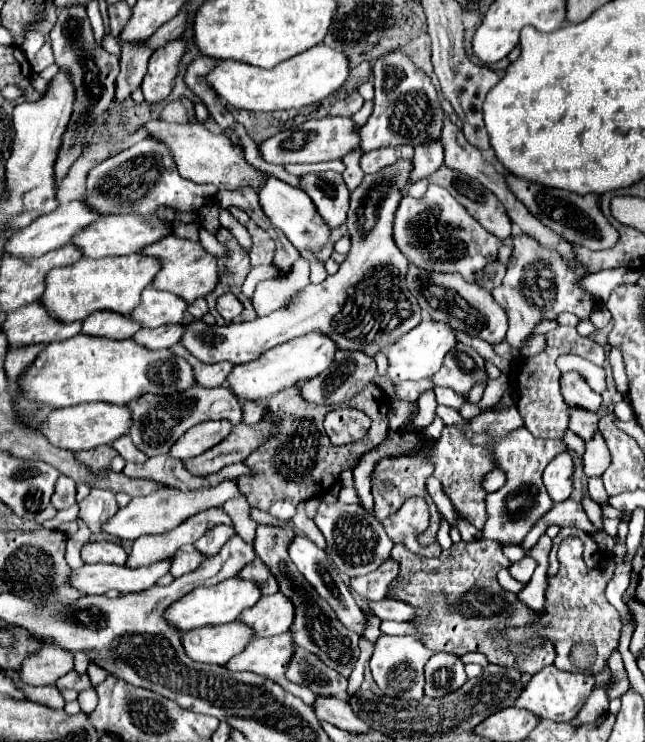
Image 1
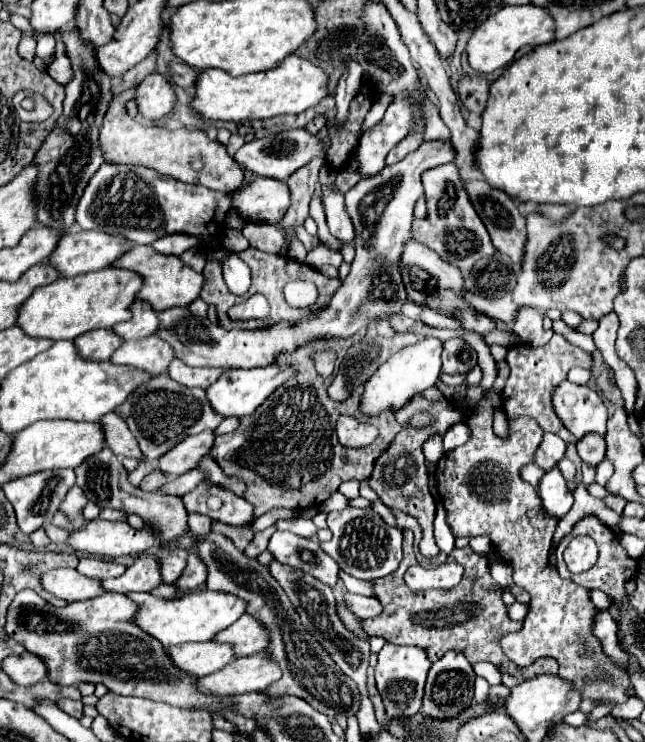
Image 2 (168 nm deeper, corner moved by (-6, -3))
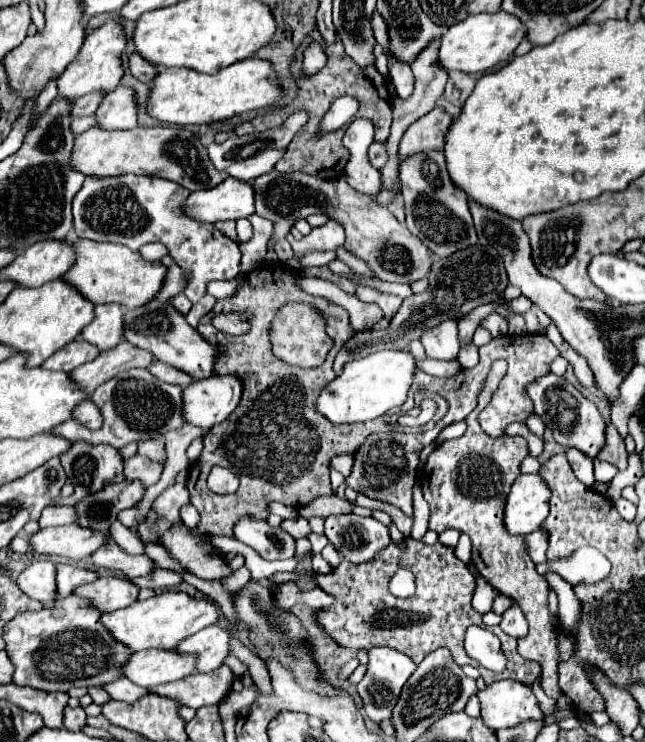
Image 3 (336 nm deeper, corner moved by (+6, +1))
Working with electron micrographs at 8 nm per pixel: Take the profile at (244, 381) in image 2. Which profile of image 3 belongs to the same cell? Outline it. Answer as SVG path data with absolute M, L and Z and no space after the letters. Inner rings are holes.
M210 376L204 378L202 382L192 382L188 388L184 388L182 394L184 422L198 426L202 430L210 430L214 424L220 424L228 418L228 414L238 406L240 394L242 394L242 386L240 386L240 378L236 376Z

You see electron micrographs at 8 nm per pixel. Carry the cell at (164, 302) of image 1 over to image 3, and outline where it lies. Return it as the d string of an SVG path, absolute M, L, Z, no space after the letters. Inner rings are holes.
M102 304L94 308L94 320L82 328L80 338L98 350L110 350L120 338L120 330L124 324L124 310L116 304Z

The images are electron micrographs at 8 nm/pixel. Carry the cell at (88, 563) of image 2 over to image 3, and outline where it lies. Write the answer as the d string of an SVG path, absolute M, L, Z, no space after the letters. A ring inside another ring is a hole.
M58 564L56 566L56 600L70 596L76 586L88 584L92 580L96 580L96 574L90 570L82 570L68 564Z

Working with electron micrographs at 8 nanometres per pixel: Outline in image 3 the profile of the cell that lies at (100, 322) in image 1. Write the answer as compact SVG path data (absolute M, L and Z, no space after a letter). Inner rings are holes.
M80 340L70 342L68 346L64 346L64 350L58 350L52 358L48 358L42 368L48 370L60 370L60 372L72 372L74 368L78 368L80 364L86 364L90 360L94 360L100 354L100 350L96 350L94 346L86 346Z

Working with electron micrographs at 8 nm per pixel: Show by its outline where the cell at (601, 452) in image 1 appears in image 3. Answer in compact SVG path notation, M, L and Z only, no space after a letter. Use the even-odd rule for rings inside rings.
M594 460L594 474L596 474L596 482L610 482L614 476L616 476L616 468L607 462L602 460Z

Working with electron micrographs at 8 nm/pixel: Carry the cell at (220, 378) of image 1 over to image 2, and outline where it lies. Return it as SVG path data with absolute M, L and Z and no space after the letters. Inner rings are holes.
M178 358L172 360L172 364L168 366L168 376L180 384L186 386L198 386L198 388L208 388L212 386L212 382L216 382L220 378L222 370L220 368L192 368L184 362L180 362Z

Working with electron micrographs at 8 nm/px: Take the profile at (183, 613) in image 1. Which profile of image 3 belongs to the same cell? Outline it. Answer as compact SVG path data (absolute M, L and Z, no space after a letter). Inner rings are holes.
M162 592L144 602L134 602L128 608L108 612L100 616L100 622L108 628L112 638L130 652L138 650L174 650L184 638L196 634L198 630L214 624L218 620L218 606L208 598L190 598L184 592Z

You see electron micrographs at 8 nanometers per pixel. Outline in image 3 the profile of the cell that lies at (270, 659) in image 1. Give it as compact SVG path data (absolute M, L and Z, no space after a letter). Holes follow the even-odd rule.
M220 666L208 674L190 674L188 678L168 682L164 686L154 686L150 692L170 698L180 706L188 706L198 710L206 704L218 704L226 694L228 686L232 684L234 674L228 666Z

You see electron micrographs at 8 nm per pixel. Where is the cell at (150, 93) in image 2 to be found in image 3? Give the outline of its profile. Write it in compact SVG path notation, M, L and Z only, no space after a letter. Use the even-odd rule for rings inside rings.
M118 86L112 94L104 96L96 110L96 120L102 130L130 130L136 126L136 104L134 104L134 94L130 88Z

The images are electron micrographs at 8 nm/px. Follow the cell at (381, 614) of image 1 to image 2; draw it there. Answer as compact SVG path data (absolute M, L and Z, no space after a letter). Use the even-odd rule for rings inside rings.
M346 592L346 604L362 620L376 618L382 612L382 604L374 596L358 596L358 594Z

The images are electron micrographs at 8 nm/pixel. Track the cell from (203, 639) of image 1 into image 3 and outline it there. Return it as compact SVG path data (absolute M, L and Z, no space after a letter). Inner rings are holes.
M142 650L130 654L128 662L122 664L122 676L142 688L174 682L192 674L192 658L184 658L174 650Z

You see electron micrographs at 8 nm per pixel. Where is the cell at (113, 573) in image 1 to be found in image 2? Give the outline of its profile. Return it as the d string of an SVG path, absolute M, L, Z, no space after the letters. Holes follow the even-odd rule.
M54 568L44 574L44 588L54 596L64 598L66 602L88 600L104 594L102 580L88 578L72 568Z

